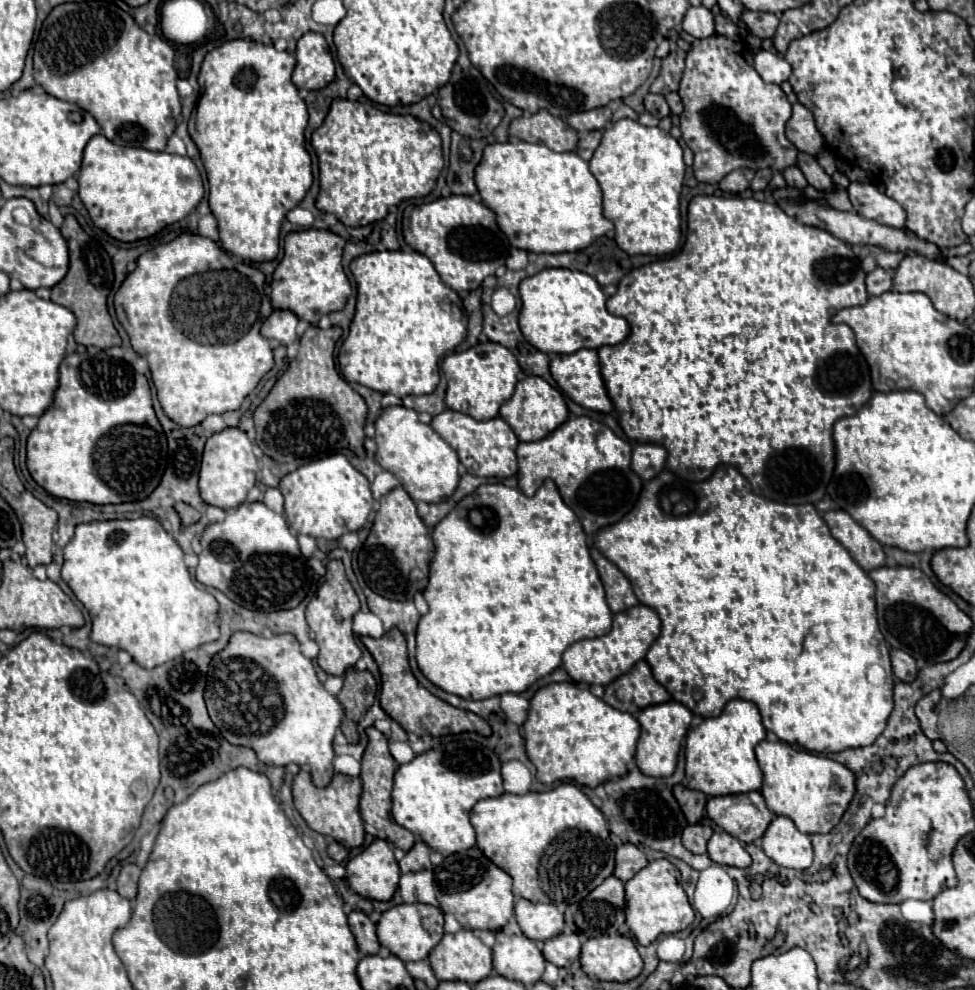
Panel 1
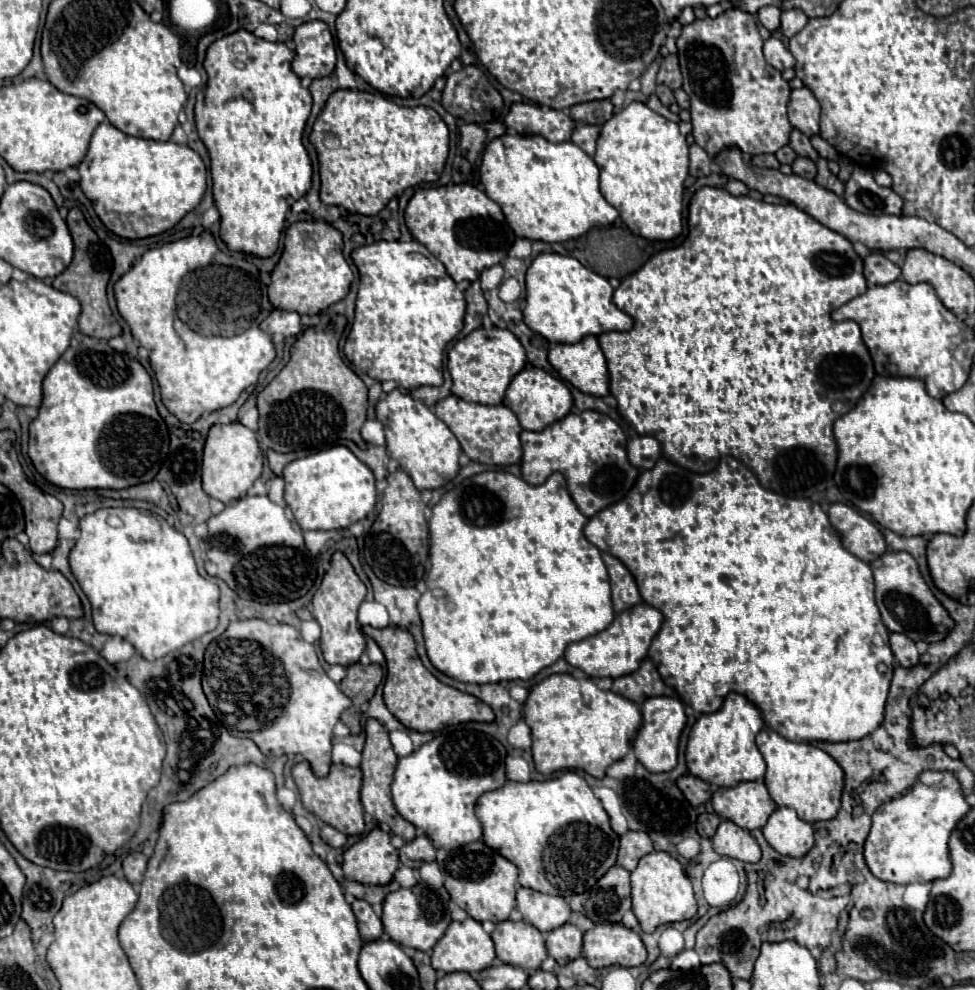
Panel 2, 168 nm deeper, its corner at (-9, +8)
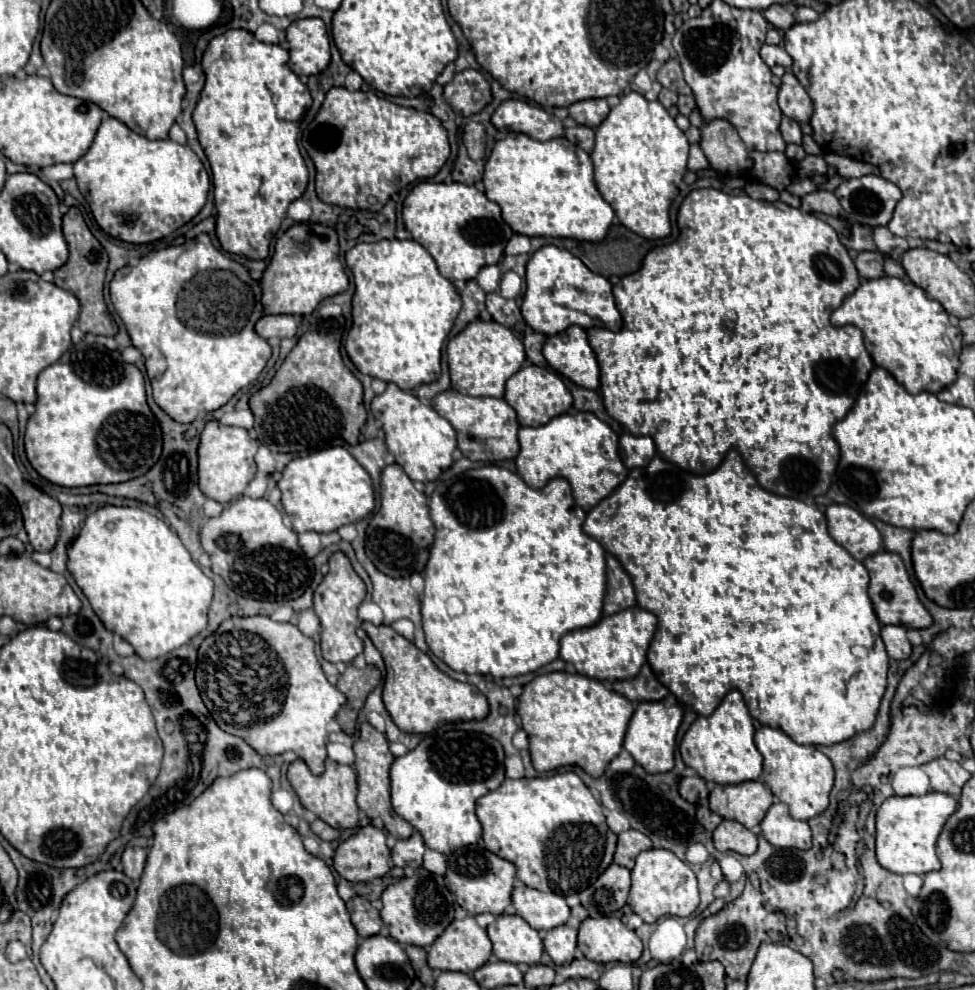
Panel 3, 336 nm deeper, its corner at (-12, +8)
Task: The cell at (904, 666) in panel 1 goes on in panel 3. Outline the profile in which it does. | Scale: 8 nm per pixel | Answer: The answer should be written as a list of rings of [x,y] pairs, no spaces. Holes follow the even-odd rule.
[[[882,626],[882,640],[886,644],[886,652],[894,660],[906,660],[912,656],[912,644],[906,636],[906,628],[902,626]]]

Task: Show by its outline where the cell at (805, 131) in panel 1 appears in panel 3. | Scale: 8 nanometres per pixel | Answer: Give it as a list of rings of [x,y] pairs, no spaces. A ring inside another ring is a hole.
[[[786,72],[782,76],[778,106],[782,108],[782,114],[788,116],[790,120],[796,120],[798,124],[810,122],[810,116],[814,112],[812,98],[808,96],[808,92],[802,88],[802,84],[796,80],[792,72]]]

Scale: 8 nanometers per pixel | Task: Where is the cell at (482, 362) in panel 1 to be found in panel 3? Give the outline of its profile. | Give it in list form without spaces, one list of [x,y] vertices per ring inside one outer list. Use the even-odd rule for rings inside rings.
[[[476,320],[474,324],[468,324],[458,336],[454,336],[448,342],[448,366],[450,366],[450,378],[452,388],[460,394],[468,396],[494,396],[502,398],[506,380],[516,374],[524,360],[524,346],[522,342],[502,324],[498,322],[482,322]]]

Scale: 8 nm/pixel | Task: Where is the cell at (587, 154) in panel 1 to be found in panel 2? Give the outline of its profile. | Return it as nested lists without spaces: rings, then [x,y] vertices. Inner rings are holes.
[[[577,124],[571,136],[571,142],[577,144],[579,148],[583,148],[589,156],[595,154],[595,144],[599,138],[599,128],[597,126],[589,126],[589,124]]]

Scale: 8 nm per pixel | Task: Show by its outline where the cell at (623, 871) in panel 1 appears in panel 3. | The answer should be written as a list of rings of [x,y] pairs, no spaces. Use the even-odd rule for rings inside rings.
[[[638,830],[620,832],[614,862],[630,870],[630,868],[634,868],[636,856],[644,850],[650,850],[650,848],[652,848],[652,840],[648,836],[644,836],[642,832],[638,832]]]

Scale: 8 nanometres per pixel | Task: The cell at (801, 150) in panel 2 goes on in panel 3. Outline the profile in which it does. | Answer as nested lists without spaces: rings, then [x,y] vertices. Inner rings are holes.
[[[784,116],[782,124],[780,124],[780,132],[782,132],[782,138],[786,140],[786,144],[802,144],[802,130],[800,130],[798,122]]]

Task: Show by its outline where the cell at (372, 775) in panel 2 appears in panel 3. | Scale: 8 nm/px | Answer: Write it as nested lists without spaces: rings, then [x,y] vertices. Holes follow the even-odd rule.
[[[362,722],[360,724],[360,738],[358,738],[358,744],[354,744],[354,752],[356,752],[354,768],[358,770],[358,800],[356,802],[358,802],[360,810],[368,818],[380,816],[384,820],[386,830],[392,836],[396,836],[398,840],[400,838],[410,838],[414,834],[414,828],[404,818],[400,818],[392,810],[392,804],[390,804],[390,766],[394,762],[394,756],[392,756],[390,748],[388,748],[386,736],[382,732],[378,732],[372,724]]]

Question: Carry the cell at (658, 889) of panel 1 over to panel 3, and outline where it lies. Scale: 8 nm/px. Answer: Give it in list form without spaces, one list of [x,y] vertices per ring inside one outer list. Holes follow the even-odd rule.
[[[652,848],[652,850],[640,852],[638,858],[636,858],[636,866],[632,868],[632,888],[630,888],[628,904],[632,906],[632,910],[638,916],[642,916],[642,920],[646,924],[654,924],[662,916],[690,916],[698,908],[698,884],[696,884],[696,876],[690,870],[690,866],[686,862],[682,862],[670,850]]]

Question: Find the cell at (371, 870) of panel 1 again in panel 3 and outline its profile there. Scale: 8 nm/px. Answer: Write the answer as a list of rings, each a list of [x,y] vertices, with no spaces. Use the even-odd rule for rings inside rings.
[[[368,824],[338,846],[334,868],[348,882],[370,882],[390,872],[390,860],[384,830]]]

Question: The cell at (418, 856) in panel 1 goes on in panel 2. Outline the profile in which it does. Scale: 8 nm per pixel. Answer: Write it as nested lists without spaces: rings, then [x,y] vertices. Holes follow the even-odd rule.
[[[421,834],[415,840],[403,844],[403,848],[399,850],[399,860],[401,860],[401,864],[415,868],[421,862],[433,862],[435,860],[435,848],[433,848],[431,840],[425,834]]]

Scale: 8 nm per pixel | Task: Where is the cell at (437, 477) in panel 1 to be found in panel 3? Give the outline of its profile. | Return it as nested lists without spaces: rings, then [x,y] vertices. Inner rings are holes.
[[[388,384],[384,394],[378,394],[372,400],[370,410],[382,424],[390,454],[396,458],[396,464],[404,468],[410,480],[432,482],[454,464],[452,454],[456,450],[456,430],[446,418],[442,418],[432,406],[422,404],[414,394],[400,390],[396,384]]]

